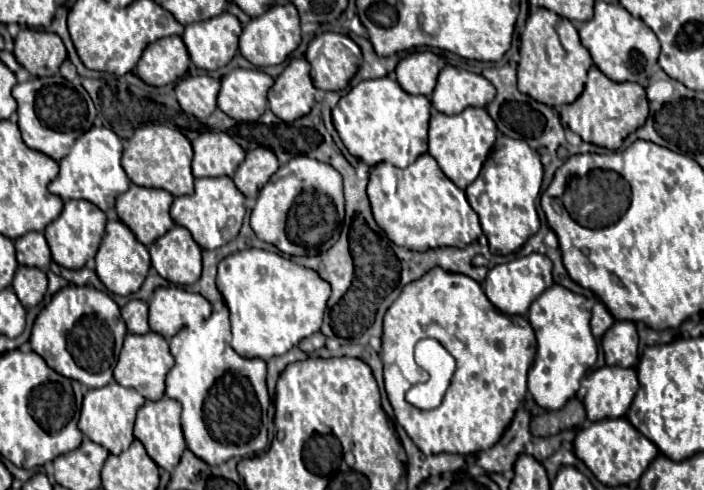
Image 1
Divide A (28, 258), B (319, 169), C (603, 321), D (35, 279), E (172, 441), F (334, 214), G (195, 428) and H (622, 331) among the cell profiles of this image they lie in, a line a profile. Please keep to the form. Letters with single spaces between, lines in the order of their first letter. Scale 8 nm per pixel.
A
B F
C
D
E
G
H

